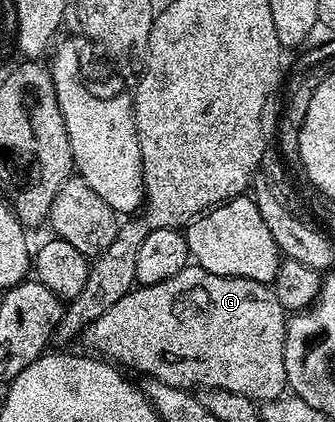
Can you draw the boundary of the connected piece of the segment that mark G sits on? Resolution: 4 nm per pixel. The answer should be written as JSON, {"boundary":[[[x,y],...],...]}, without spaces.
{"boundary":[[[189,264],[177,272],[177,276],[161,284],[136,285],[131,293],[121,296],[113,308],[97,316],[97,320],[93,320],[83,331],[81,338],[104,359],[123,368],[132,366],[140,370],[140,375],[156,378],[178,390],[191,392],[196,387],[225,389],[262,404],[284,397],[288,389],[283,355],[287,320],[283,305],[268,283],[217,276],[205,268]]]}

